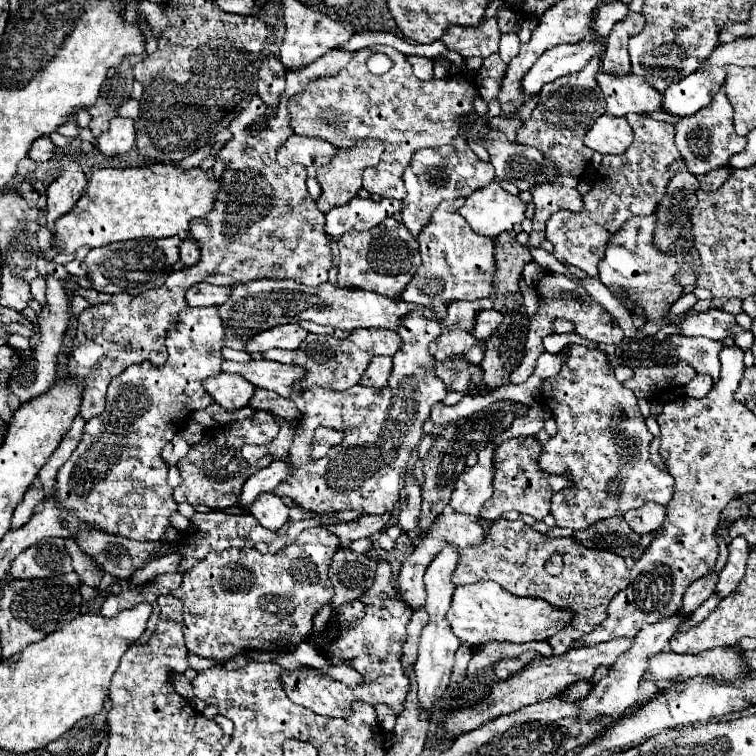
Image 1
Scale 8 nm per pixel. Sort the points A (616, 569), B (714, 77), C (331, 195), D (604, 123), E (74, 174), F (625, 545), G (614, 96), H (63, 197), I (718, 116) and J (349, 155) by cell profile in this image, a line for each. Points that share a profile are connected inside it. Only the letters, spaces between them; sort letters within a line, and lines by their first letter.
A
B
C J
D
E H
F
G
I

